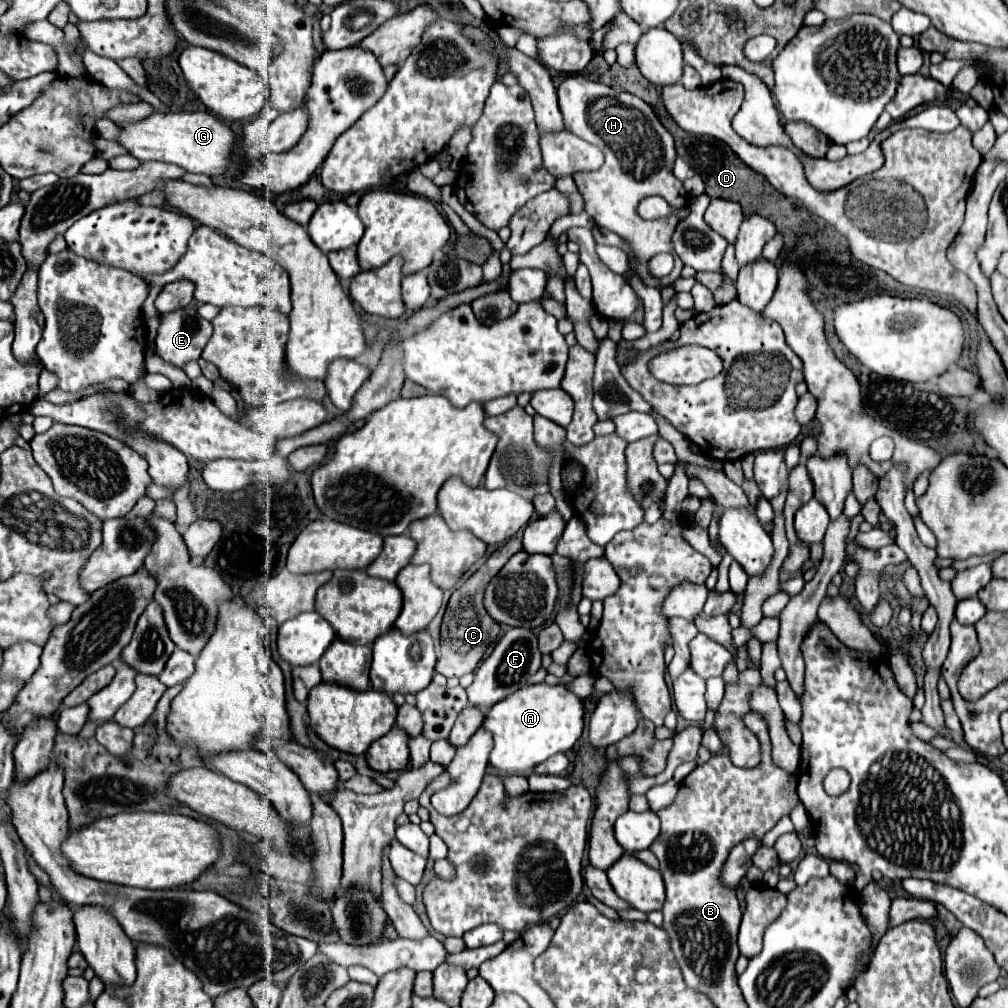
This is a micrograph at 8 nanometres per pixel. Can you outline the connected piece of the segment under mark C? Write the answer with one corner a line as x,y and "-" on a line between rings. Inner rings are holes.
512,537
502,547
498,547
486,559
486,563
470,579
466,579
466,583
460,589
452,593
442,621
442,655
440,661
436,663
436,671
442,673
444,677
462,677
474,671
492,653
502,627
484,609
484,589
492,581
492,577
506,565
506,561
520,549
522,549
522,541
518,537

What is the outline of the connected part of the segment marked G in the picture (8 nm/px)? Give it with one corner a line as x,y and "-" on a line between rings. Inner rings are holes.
154,109
146,119
126,123
116,121
118,135
116,143
120,143
130,155
140,161
162,161
174,163
184,171
206,173
208,177
220,175
226,171
230,161
230,151
234,147
234,133
228,125
216,119
210,113
162,113

